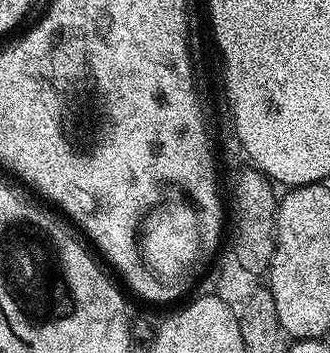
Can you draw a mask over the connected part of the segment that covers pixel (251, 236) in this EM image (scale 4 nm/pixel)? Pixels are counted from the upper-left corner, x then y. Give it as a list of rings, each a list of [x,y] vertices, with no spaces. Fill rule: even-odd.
[[[253,166],[235,171],[232,178],[234,181],[230,184],[230,200],[228,196],[228,224],[230,228],[234,227],[234,248],[238,251],[236,261],[248,273],[265,273],[269,269],[270,260],[274,257],[274,234],[278,218],[278,200],[276,195],[274,196],[275,185]]]

